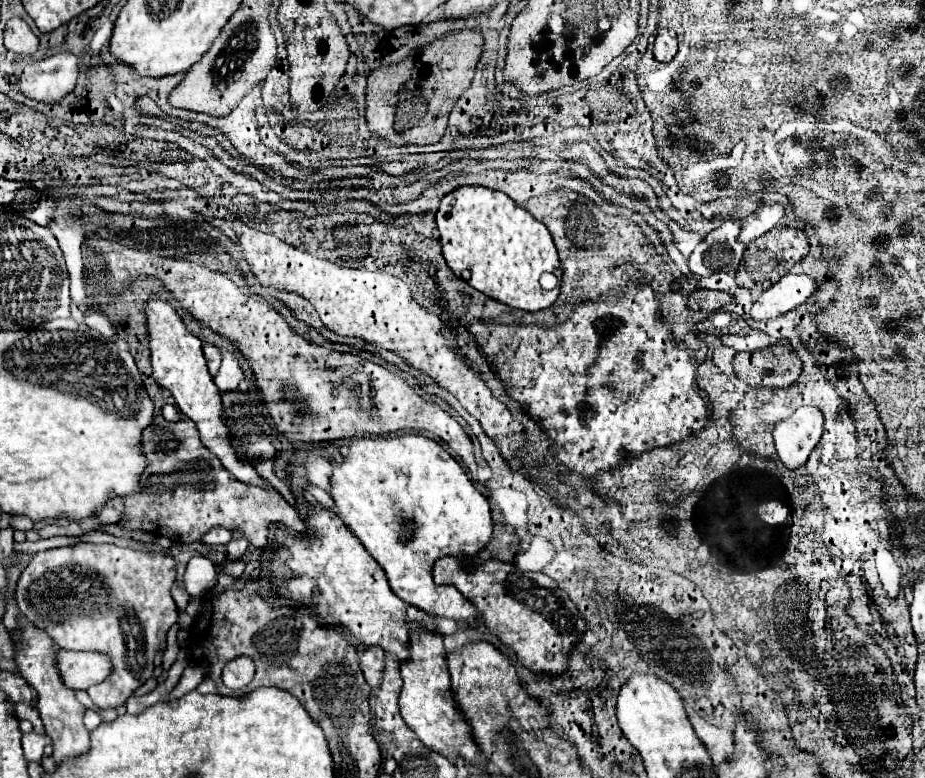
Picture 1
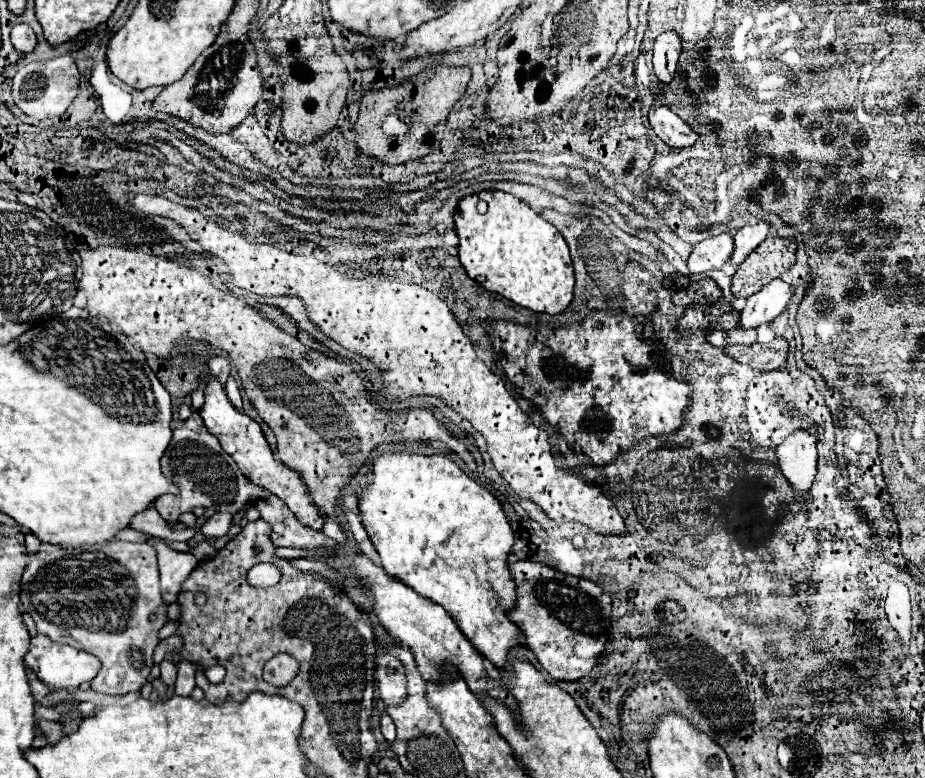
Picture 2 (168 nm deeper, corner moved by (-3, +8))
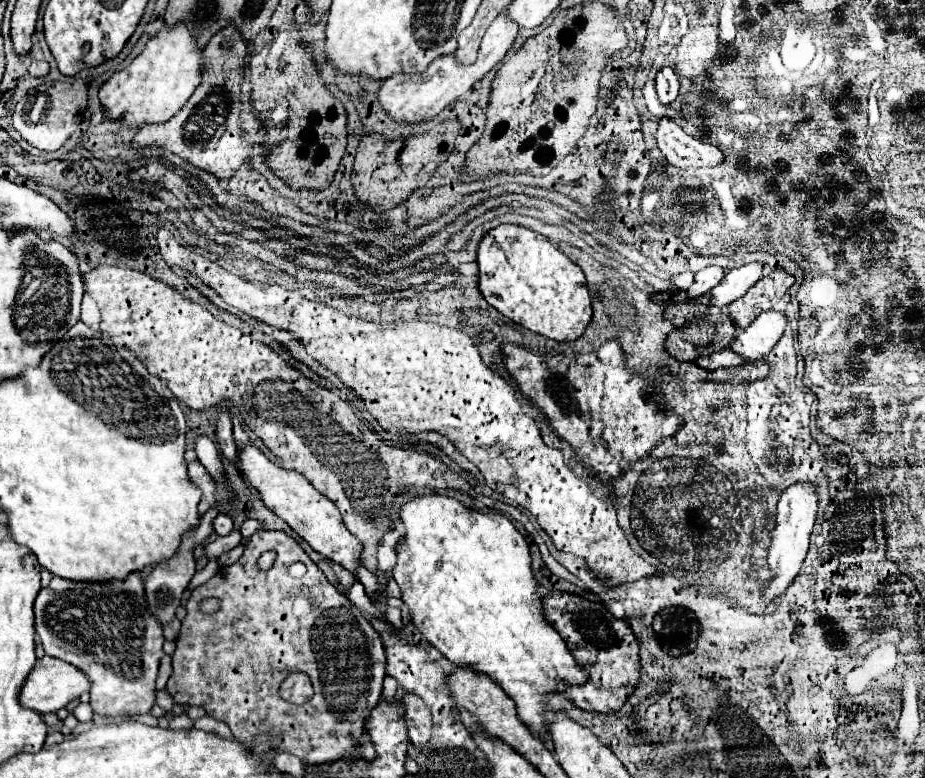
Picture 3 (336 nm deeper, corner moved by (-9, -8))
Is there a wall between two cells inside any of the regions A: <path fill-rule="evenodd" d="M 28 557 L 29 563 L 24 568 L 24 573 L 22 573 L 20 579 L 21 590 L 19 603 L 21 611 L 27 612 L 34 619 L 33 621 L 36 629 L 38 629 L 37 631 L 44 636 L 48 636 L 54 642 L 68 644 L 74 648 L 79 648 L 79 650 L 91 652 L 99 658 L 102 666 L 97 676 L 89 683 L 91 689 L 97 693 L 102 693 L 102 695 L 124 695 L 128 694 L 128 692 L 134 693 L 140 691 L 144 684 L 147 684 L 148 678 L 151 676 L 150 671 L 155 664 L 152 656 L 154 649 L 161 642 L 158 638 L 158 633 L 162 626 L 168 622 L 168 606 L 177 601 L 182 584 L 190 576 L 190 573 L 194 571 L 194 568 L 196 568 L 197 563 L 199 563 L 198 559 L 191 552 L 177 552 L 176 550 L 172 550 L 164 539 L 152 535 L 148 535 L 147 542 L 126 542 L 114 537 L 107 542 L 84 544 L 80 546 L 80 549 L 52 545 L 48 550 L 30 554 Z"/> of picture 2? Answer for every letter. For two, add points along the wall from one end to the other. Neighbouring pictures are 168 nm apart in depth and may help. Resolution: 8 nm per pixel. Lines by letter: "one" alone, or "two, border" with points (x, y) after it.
A: two, border (147, 542), (156, 552), (160, 591), (168, 604)

